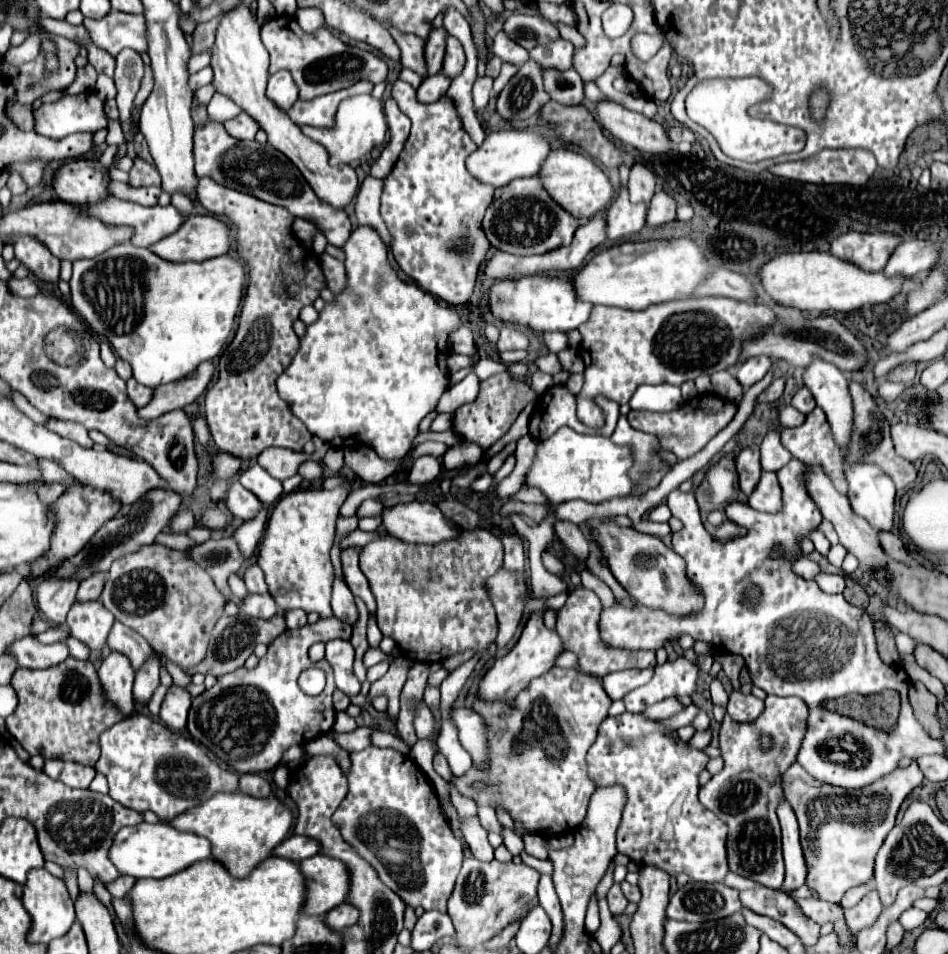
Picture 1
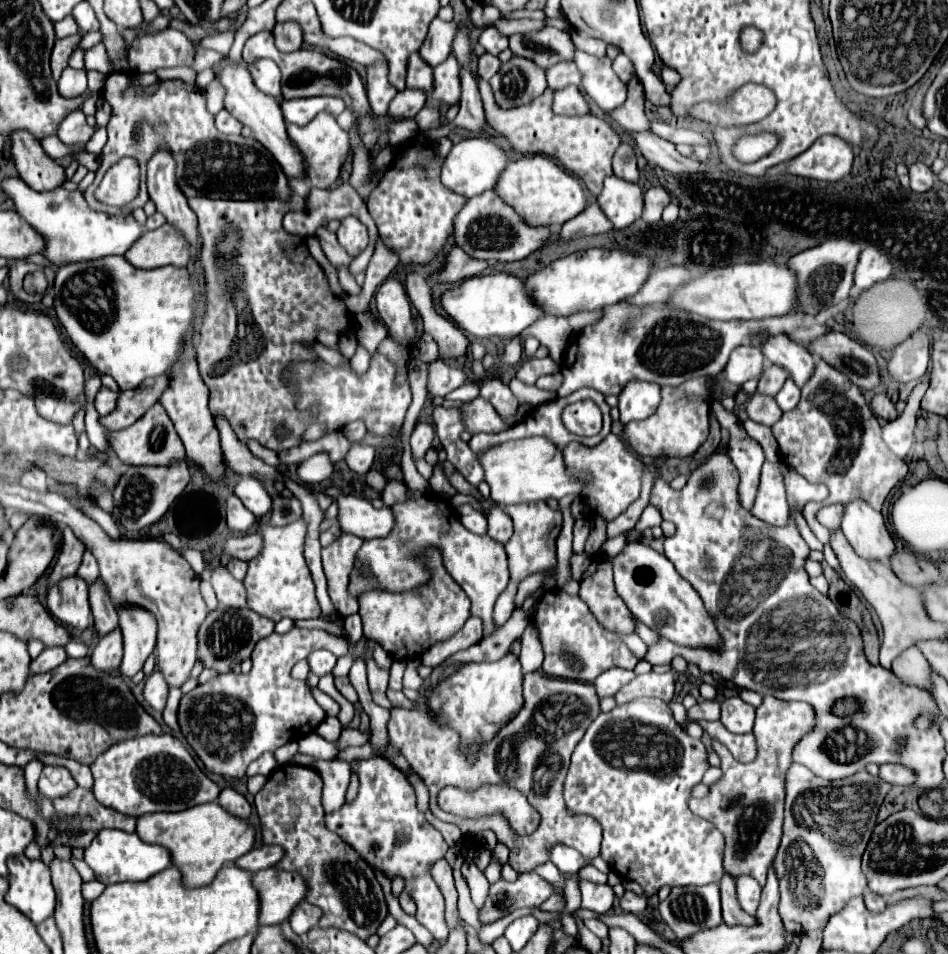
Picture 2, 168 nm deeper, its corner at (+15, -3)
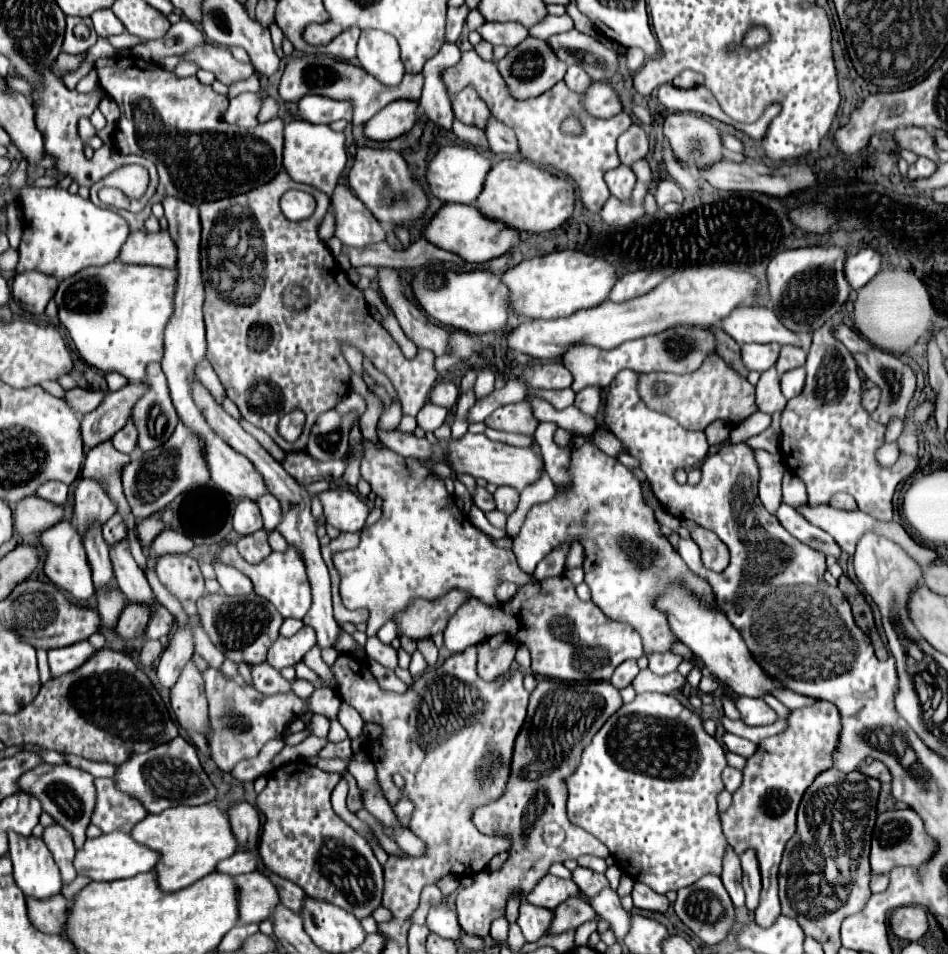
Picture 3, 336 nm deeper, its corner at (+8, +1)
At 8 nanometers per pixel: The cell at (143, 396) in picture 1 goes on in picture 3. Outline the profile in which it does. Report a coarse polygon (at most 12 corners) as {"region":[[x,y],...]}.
{"region":[[65,390],[65,402],[77,414],[101,404],[103,392]]}

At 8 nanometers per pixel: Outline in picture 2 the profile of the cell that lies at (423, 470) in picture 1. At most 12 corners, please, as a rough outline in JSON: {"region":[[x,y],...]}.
{"region":[[416,424],[410,436],[412,458],[420,460],[434,440],[430,424]]}

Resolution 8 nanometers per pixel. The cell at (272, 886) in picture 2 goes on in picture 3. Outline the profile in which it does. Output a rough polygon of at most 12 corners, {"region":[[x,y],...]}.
{"region":[[251,872],[239,884],[239,922],[263,922],[279,904],[273,882]]}

